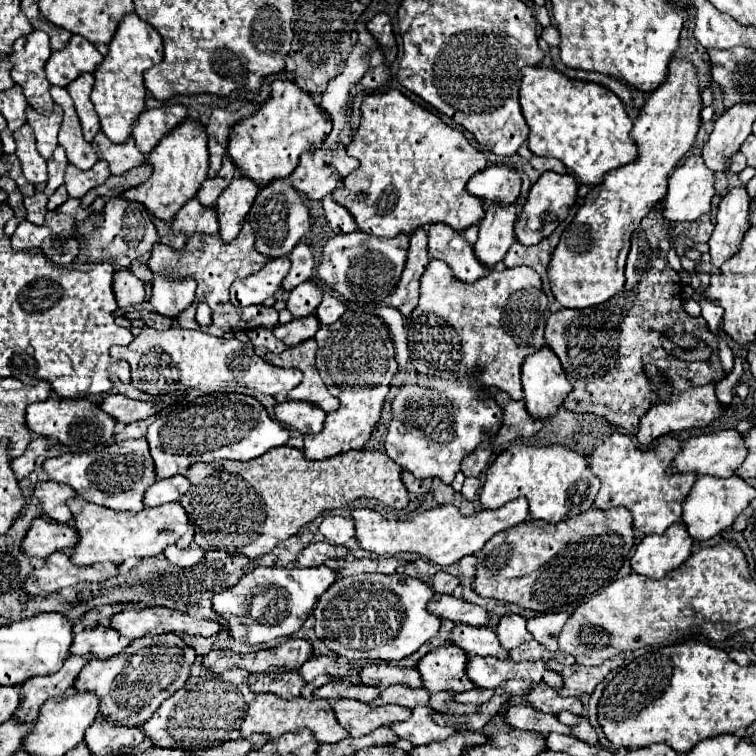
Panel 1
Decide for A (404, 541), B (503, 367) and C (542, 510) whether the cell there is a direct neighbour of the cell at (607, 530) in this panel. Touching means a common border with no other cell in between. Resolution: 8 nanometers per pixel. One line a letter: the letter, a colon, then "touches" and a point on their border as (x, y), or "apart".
A: touches (500, 531)
B: apart
C: touches (562, 520)

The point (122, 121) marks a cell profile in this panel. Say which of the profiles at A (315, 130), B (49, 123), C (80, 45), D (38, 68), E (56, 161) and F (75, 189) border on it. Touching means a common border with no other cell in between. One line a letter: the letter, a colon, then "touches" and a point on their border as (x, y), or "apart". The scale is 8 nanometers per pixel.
A: apart
B: apart
C: touches (98, 65)
D: apart
E: apart
F: apart

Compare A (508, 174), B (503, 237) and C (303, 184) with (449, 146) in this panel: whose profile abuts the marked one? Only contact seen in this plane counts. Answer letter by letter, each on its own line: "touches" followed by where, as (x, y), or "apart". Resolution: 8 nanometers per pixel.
A: touches (469, 193)
B: touches (484, 215)
C: touches (339, 188)

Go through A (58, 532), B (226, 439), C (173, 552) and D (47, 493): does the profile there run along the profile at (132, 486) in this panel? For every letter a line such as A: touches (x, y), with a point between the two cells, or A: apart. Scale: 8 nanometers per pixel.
A: apart
B: touches (151, 458)
C: apart
D: touches (64, 484)

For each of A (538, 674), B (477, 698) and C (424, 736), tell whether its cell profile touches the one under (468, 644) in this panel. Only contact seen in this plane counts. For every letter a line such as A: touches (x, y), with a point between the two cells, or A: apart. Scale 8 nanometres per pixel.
A: touches (489, 656)
B: apart
C: apart

